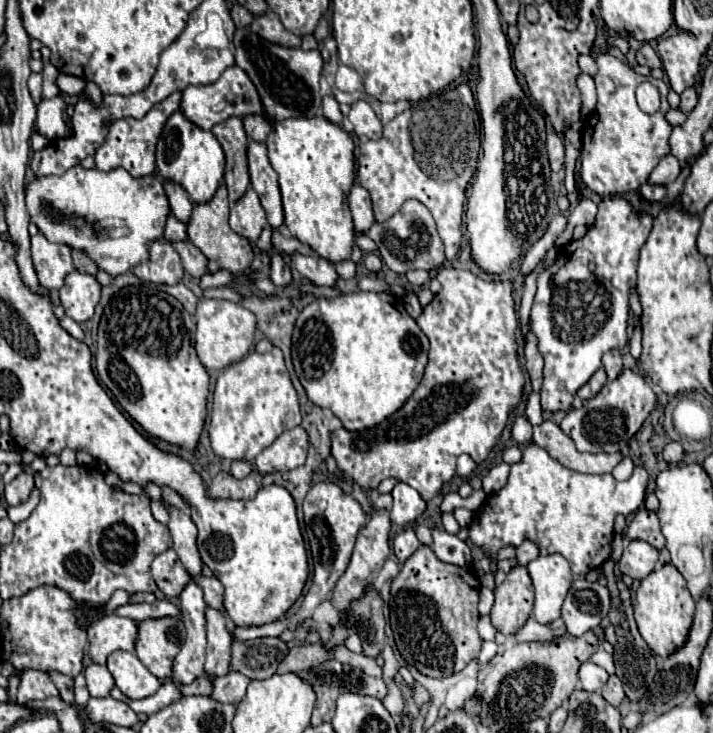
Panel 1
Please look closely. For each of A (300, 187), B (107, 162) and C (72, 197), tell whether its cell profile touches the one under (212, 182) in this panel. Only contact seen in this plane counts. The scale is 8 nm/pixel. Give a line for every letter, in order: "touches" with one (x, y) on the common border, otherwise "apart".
A: apart
B: touches (158, 139)
C: touches (177, 185)

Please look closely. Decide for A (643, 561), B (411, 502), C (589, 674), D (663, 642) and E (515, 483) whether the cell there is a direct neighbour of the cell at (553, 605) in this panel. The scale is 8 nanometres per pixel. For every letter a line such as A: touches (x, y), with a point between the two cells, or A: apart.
A: apart
B: apart
C: apart
D: apart
E: touches (563, 557)

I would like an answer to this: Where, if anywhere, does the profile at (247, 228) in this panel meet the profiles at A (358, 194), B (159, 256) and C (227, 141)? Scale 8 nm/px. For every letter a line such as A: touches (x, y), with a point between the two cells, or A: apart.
A: apart
B: apart
C: touches (241, 196)

